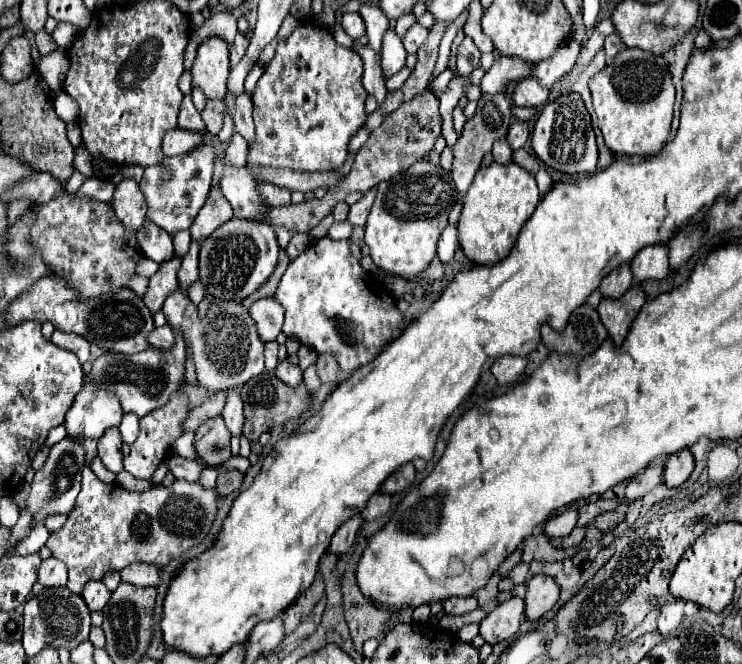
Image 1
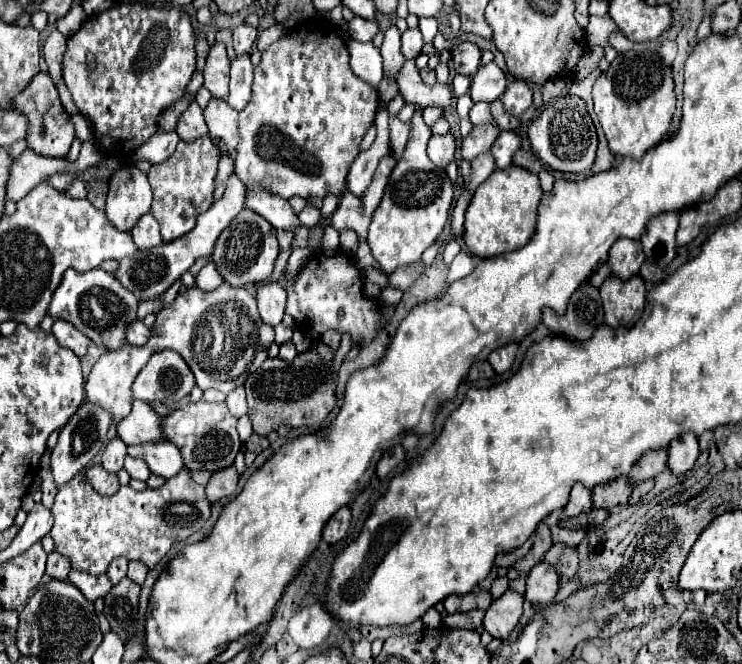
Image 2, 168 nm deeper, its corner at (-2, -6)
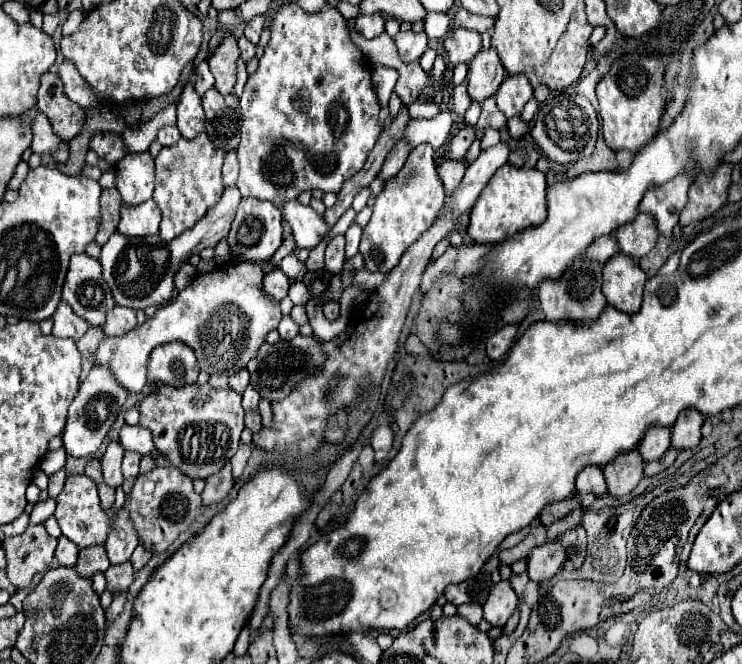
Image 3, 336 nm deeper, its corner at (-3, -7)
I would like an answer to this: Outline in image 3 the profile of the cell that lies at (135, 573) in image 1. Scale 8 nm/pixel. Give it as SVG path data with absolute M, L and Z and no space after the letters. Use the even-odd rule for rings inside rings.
M137 546L135 548L135 552L131 554L131 564L133 564L133 568L135 570L141 570L147 562L149 562L149 558L151 558L151 550L147 550L145 546Z

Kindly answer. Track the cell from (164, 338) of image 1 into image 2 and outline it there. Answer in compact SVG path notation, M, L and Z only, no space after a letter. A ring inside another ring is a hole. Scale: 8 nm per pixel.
M138 321L138 323L134 323L134 327L130 327L130 331L126 331L126 339L130 345L144 347L150 339L150 329L142 321Z

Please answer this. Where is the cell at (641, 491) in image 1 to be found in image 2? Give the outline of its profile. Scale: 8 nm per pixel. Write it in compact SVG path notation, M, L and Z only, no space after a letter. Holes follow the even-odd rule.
M656 451L654 455L646 455L646 459L642 459L642 463L634 467L634 471L630 471L628 479L632 485L654 479L658 473L666 469L666 463L668 463L668 451Z

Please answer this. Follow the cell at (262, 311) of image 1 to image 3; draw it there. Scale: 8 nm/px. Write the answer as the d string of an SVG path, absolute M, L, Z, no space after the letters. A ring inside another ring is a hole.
M273 268L265 274L265 292L275 296L277 300L283 300L283 296L287 296L287 290L289 290L289 278L281 272L281 268Z

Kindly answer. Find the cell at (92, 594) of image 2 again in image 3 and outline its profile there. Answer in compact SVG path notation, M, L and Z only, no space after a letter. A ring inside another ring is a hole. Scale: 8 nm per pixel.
M97 544L97 546L83 548L79 552L79 560L77 560L75 568L81 576L87 576L87 578L91 578L95 572L105 572L109 568L105 546Z

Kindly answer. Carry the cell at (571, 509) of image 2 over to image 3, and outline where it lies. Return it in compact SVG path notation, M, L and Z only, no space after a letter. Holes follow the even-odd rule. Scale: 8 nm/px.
M589 464L577 474L577 492L591 492L595 496L603 496L607 492L603 468Z

